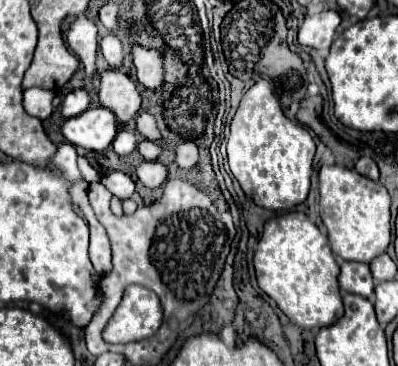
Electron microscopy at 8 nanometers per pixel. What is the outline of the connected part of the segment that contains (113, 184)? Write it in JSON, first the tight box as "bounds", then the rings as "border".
{"bounds":[101,172,135,200],"border":[[[111,172],[111,174],[107,174],[101,182],[103,182],[105,188],[107,188],[113,196],[117,196],[119,200],[127,200],[127,198],[131,198],[131,194],[135,192],[135,184],[133,184],[131,176],[127,176],[127,174],[123,174],[123,172]]]}

